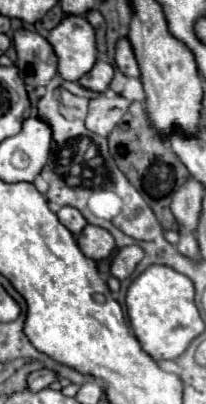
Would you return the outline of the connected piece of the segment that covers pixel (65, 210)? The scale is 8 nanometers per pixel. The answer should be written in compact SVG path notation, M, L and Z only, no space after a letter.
M62 206L58 210L58 218L72 234L80 234L82 228L86 226L86 218L78 210L74 210L72 206Z

